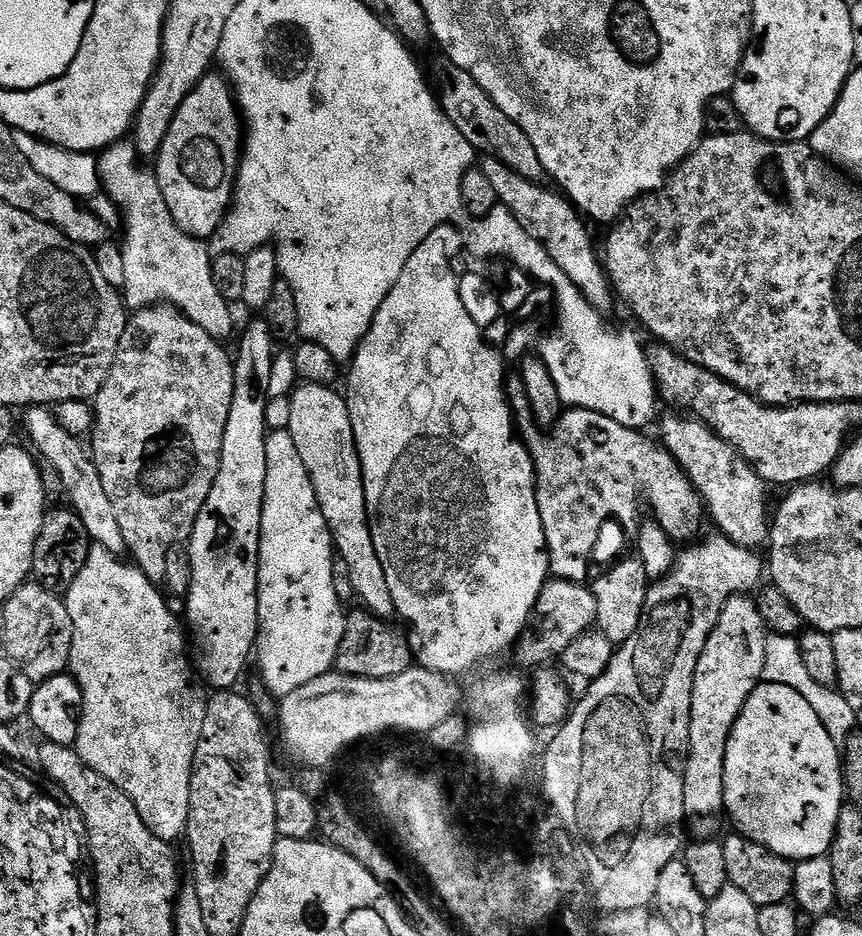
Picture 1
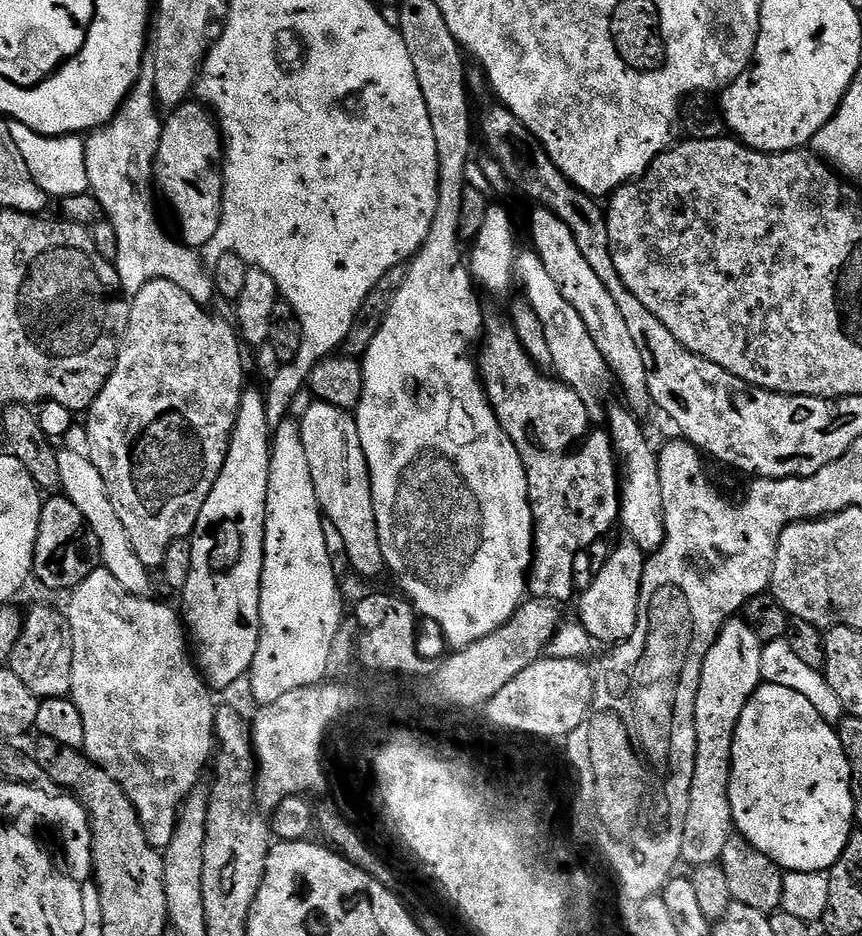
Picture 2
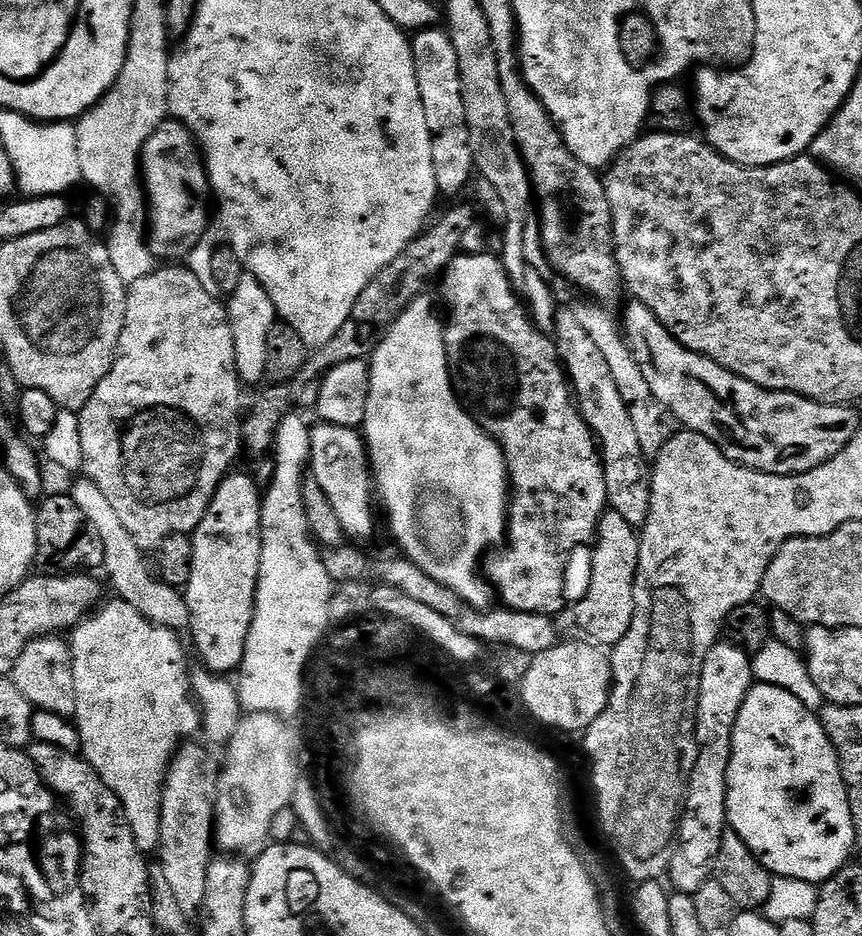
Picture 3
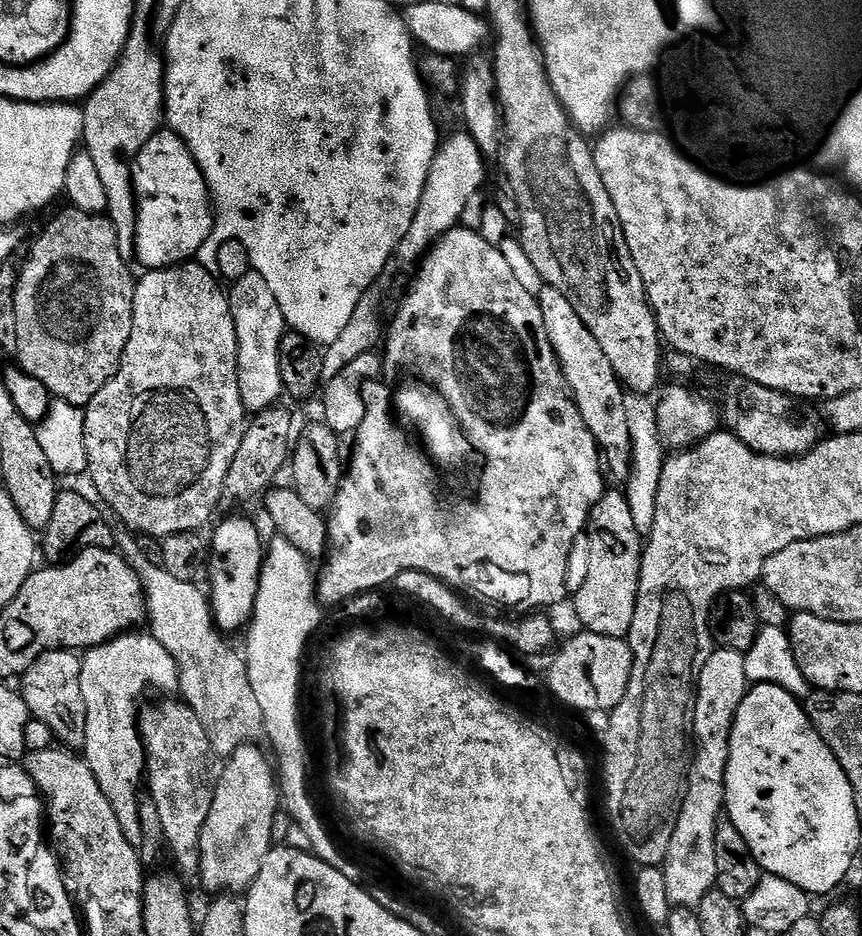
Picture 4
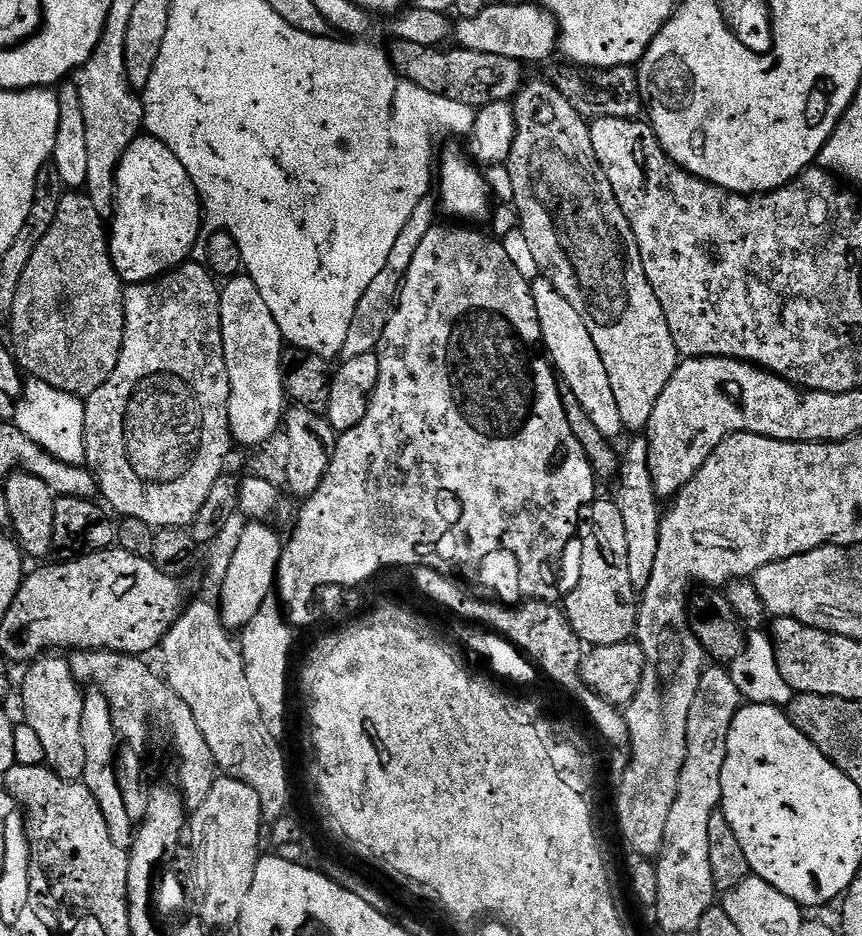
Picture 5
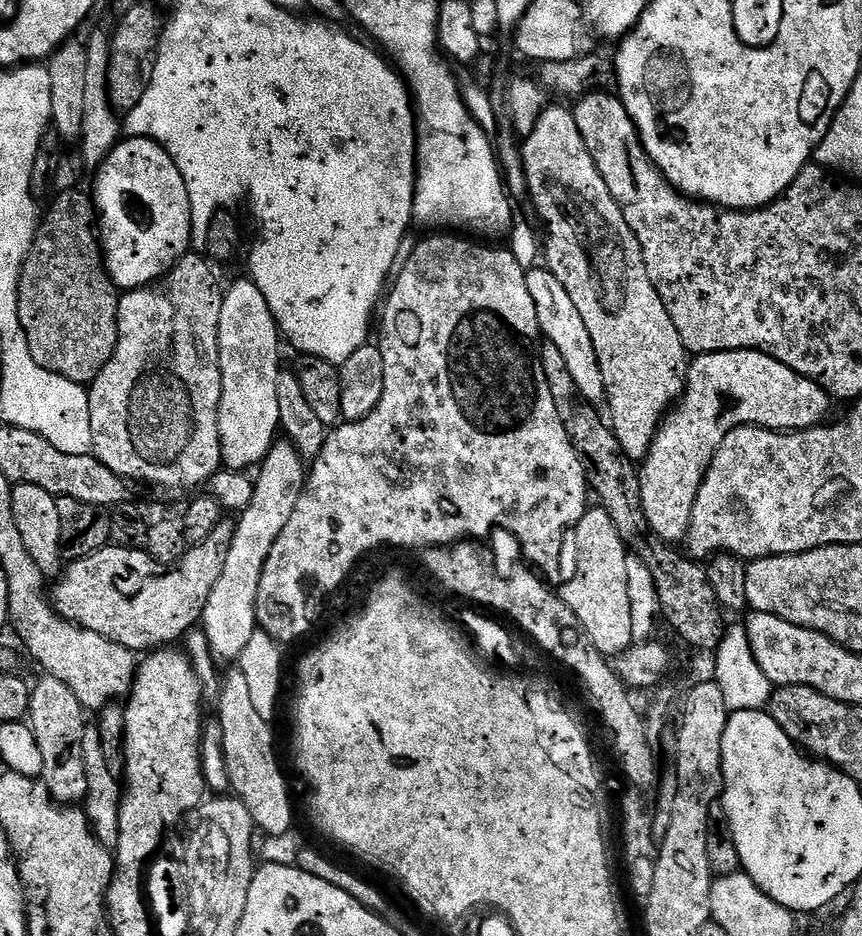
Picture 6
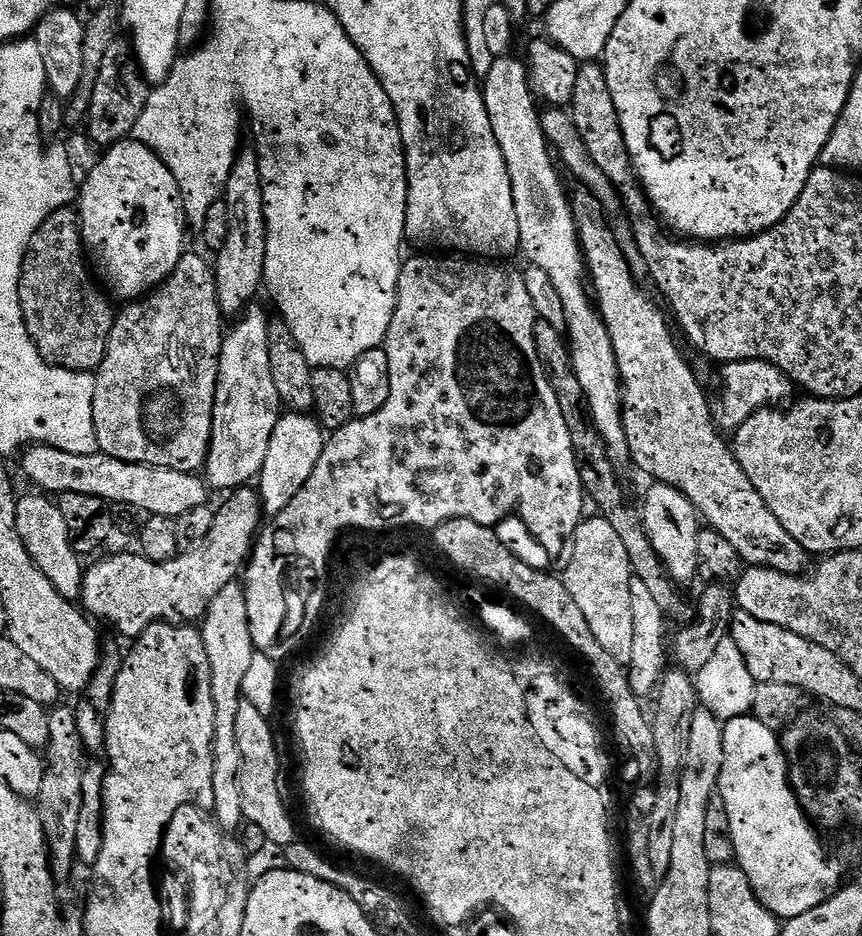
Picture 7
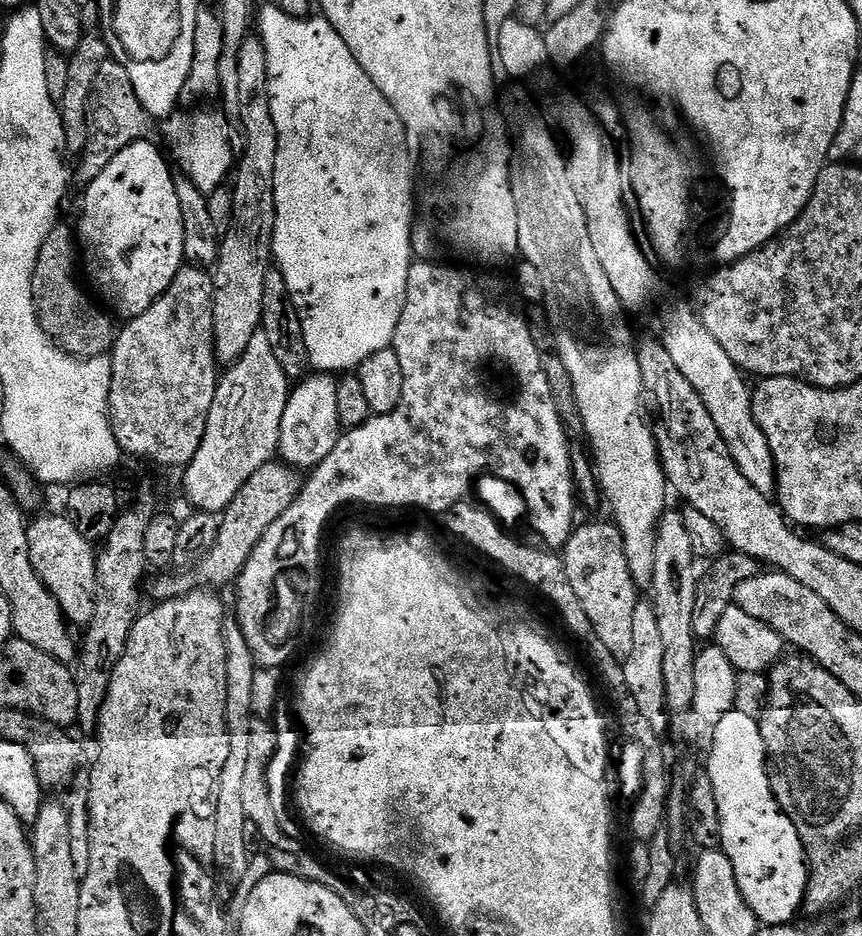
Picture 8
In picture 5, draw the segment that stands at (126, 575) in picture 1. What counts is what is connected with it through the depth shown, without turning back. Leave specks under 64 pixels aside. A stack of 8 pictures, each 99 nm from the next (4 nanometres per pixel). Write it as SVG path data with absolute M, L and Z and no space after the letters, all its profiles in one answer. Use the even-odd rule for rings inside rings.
M96 690L84 692L82 747L86 749L86 770L82 782L88 787L90 794L94 794L94 802L98 802L98 810L102 810L102 818L106 818L106 830L110 830L110 838L114 838L117 846L122 846L126 850L131 849L132 841L136 839L136 828L134 817L126 814L126 805L122 803L122 790L118 790L116 777L118 733L106 698Z

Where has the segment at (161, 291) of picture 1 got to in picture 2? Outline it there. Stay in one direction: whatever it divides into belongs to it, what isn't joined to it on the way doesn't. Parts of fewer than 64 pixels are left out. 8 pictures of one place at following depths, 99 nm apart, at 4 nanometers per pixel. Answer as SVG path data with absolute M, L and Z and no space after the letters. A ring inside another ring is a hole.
M144 66L140 69L136 84L111 120L87 133L84 153L88 187L92 196L98 198L104 216L114 226L114 234L118 234L118 258L114 263L120 287L125 293L135 294L151 280L165 280L182 286L194 302L208 306L214 300L214 289L209 269L202 263L201 253L179 239L171 240L156 217L152 188L154 192L154 169L161 127L162 112L154 94L154 70L151 66Z

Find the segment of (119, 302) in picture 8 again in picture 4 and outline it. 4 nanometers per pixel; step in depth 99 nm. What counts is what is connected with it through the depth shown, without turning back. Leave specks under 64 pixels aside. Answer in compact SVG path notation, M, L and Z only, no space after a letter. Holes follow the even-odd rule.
M170 130L152 135L130 165L130 187L134 193L136 256L148 270L175 268L191 261L204 243L209 243L214 223L208 184L192 155Z

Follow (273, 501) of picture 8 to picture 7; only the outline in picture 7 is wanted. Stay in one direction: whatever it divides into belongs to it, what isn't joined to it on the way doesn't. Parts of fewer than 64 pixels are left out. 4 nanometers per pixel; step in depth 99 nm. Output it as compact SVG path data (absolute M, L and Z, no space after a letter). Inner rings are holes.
M245 486L235 489L232 496L221 508L214 511L214 523L210 526L210 534L194 550L178 554L172 560L161 564L150 562L145 556L108 556L105 560L97 562L93 568L89 567L84 574L84 585L80 590L79 603L83 611L93 621L105 620L116 632L124 636L135 638L141 636L152 624L183 624L191 625L193 622L203 621L205 614L210 610L210 602L226 590L226 586L237 581L242 569L247 565L252 545L262 526L262 509L260 506L260 493L251 487Z

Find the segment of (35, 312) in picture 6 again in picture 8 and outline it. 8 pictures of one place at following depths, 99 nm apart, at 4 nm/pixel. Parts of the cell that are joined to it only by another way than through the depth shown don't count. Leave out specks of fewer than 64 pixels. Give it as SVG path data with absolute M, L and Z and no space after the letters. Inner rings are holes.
M57 226L46 234L32 274L32 301L36 307L36 320L56 347L70 356L87 358L105 355L114 343L114 328L108 321L109 313L103 307L95 308L76 281L78 244L74 232ZM77 252L77 260L76 260ZM104 312L105 313L104 313ZM108 315L108 316L107 316Z

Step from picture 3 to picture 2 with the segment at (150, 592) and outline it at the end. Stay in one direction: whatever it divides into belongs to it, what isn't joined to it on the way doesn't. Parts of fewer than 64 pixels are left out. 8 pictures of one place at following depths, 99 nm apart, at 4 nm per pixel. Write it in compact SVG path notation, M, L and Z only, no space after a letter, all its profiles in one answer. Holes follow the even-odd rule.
M67 450L57 451L58 471L61 475L60 488L63 495L67 496L78 510L82 510L82 518L90 522L90 530L98 538L100 547L100 562L107 572L114 574L122 586L126 586L128 592L133 592L136 596L148 596L148 576L150 569L142 566L138 562L138 554L130 546L130 534L126 534L126 526L122 526L122 521L118 519L118 514L114 511L114 502L110 502L110 494L106 490L106 482L102 474L98 474L98 466L82 454L74 454Z

